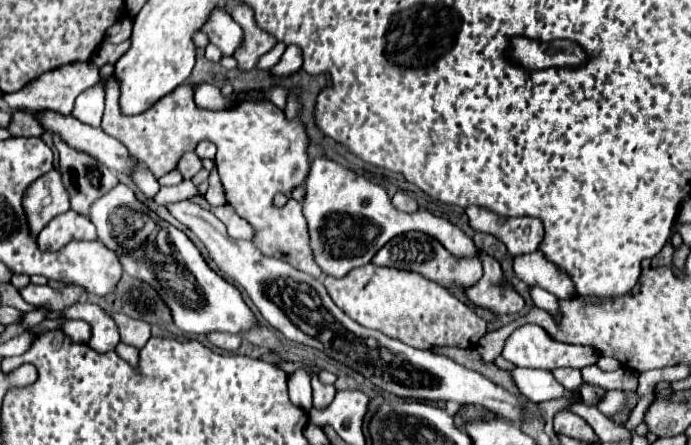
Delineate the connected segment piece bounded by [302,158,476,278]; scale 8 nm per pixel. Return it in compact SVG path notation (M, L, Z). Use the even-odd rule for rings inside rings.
M316 158L310 166L304 184L306 184L306 196L302 200L302 212L308 222L310 248L314 254L314 262L328 276L342 278L352 268L366 266L390 238L410 230L418 230L436 238L456 258L474 256L476 246L472 238L466 236L458 226L450 224L444 218L432 216L426 210L418 210L416 214L394 210L382 186L366 180L364 176L354 174L352 170L346 170L344 166L332 160Z

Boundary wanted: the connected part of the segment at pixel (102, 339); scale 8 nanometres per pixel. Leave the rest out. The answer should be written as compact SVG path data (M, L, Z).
M92 302L74 304L74 308L66 308L62 314L66 318L86 320L92 326L90 346L96 352L108 352L108 350L114 350L118 346L118 342L120 342L118 326L112 320L112 316L106 310L102 310L98 304L92 304Z

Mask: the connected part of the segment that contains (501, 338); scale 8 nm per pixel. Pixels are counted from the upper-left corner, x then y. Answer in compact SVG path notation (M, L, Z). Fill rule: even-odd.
M508 324L498 330L487 332L486 336L484 336L484 338L478 342L478 346L476 346L478 354L480 354L484 360L494 362L494 360L502 354L504 343L514 330L515 328L510 328L510 324Z

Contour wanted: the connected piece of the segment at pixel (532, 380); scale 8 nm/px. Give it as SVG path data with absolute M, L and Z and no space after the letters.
M514 368L512 376L514 376L514 382L518 384L520 392L534 402L571 397L574 402L582 403L581 396L575 395L572 390L566 390L562 384L558 384L556 378L552 376L552 372Z

